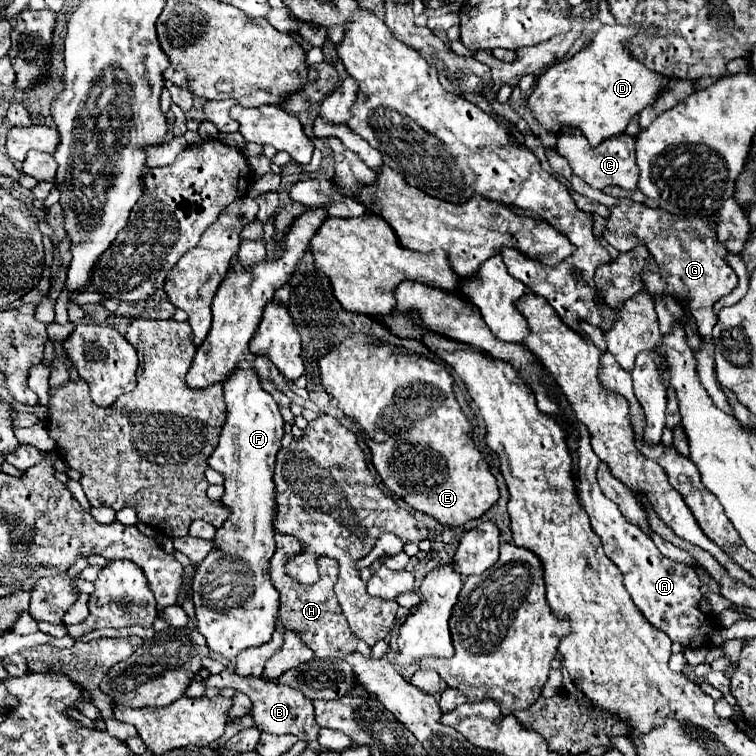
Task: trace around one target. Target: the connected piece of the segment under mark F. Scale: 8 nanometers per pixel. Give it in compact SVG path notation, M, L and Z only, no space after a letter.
M235 368L227 380L225 380L225 404L227 404L227 506L231 508L231 518L227 520L227 612L217 612L217 556L209 554L197 568L195 578L193 578L193 602L195 602L195 618L197 618L197 630L205 636L207 646L221 654L227 660L233 660L237 656L239 650L249 648L249 646L261 646L265 642L271 640L271 634L275 632L277 626L277 612L279 612L279 592L273 588L271 578L269 578L269 560L275 552L275 540L273 540L273 516L275 516L275 486L273 486L273 466L275 466L275 456L281 448L281 438L283 438L283 416L279 412L277 402L271 398L269 392L265 392L261 388L261 378L257 374L257 370L239 370Z

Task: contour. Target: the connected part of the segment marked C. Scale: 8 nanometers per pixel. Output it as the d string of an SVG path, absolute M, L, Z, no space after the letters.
M565 126L555 134L555 140L557 140L555 150L569 162L573 174L579 176L583 182L587 182L591 188L603 190L605 186L621 186L627 190L635 190L639 170L635 164L635 146L633 146L635 140L633 140L633 136L619 134L619 136L607 138L599 146L589 146L587 138L583 136L583 132L577 126Z

